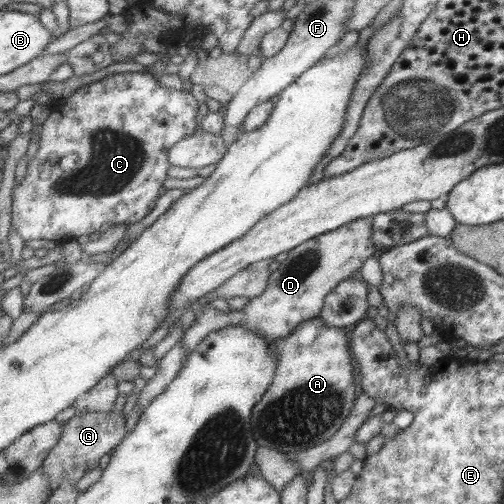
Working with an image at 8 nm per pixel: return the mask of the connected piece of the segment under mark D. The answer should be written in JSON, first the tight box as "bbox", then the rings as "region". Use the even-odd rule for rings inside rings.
{"bbox":[181,218,375,361],"region":[[[361,218],[347,225],[337,226],[336,230],[301,242],[288,251],[287,258],[279,263],[278,268],[269,273],[265,290],[258,297],[253,297],[241,310],[227,314],[208,306],[197,314],[195,321],[181,335],[183,361],[193,352],[193,348],[209,332],[225,325],[236,325],[257,330],[267,340],[283,338],[301,322],[316,318],[323,308],[323,300],[341,280],[350,278],[351,272],[359,269],[361,263],[373,255],[375,244],[370,240],[370,218]]]}

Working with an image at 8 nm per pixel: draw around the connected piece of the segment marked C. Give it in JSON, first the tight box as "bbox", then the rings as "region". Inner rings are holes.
{"bbox":[11,71,198,244],"region":[[[140,71],[107,75],[96,82],[85,84],[77,88],[69,97],[53,103],[49,116],[42,123],[40,146],[36,155],[29,162],[26,177],[14,188],[11,212],[12,228],[24,241],[41,239],[60,244],[69,240],[76,240],[81,235],[98,233],[99,227],[105,223],[119,225],[139,222],[151,212],[159,197],[159,189],[166,179],[165,171],[170,166],[169,160],[167,160],[167,151],[173,147],[173,144],[179,142],[182,138],[188,137],[196,129],[193,118],[195,118],[195,114],[197,114],[198,104],[198,100],[188,90],[175,90],[170,87],[160,86],[157,78],[153,74]],[[73,153],[77,154],[79,158],[76,167],[72,170],[63,170],[63,168],[61,168],[61,160],[63,160],[67,154]]]}

